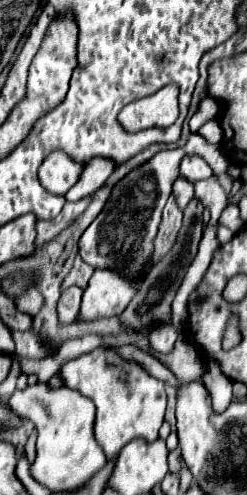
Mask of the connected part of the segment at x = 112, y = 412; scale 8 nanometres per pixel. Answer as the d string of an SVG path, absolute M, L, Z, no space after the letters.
M94 349L60 365L58 377L66 387L90 397L96 405L96 441L108 459L116 459L120 449L140 437L146 441L158 439L158 429L164 421L166 391L164 383L146 373L136 361L124 359L112 349Z

